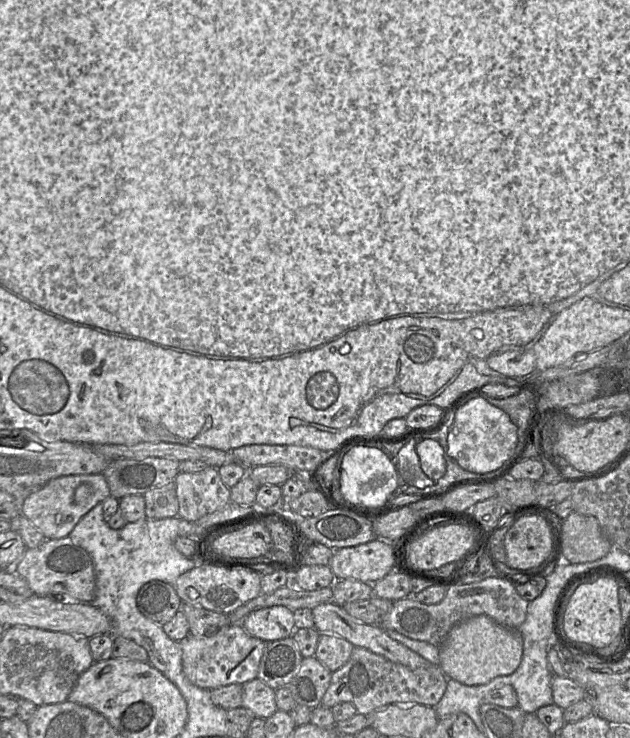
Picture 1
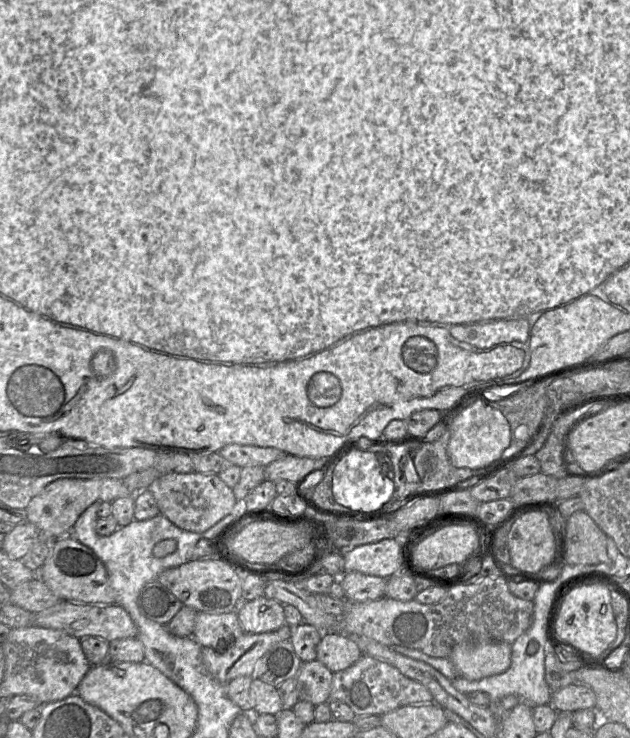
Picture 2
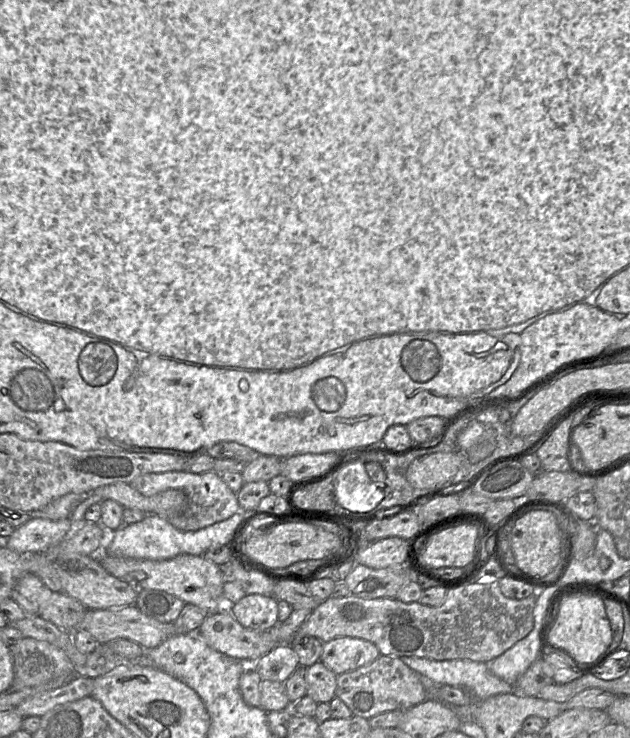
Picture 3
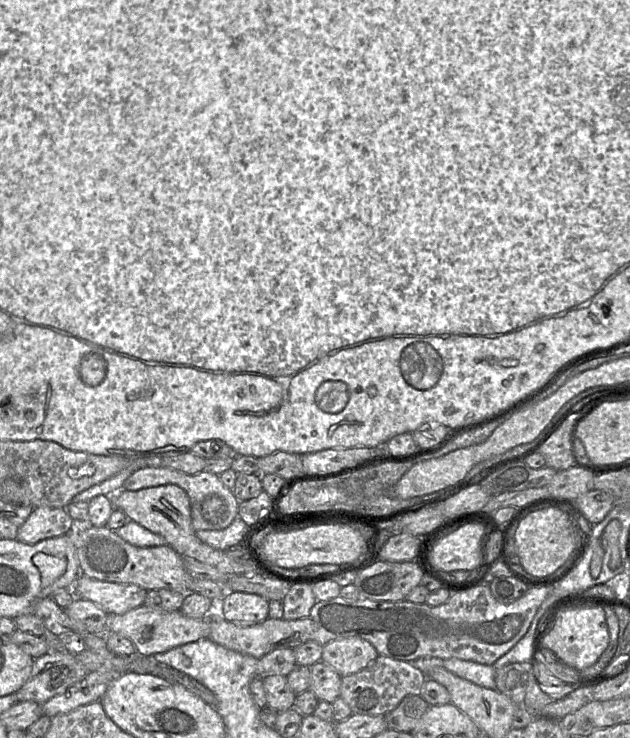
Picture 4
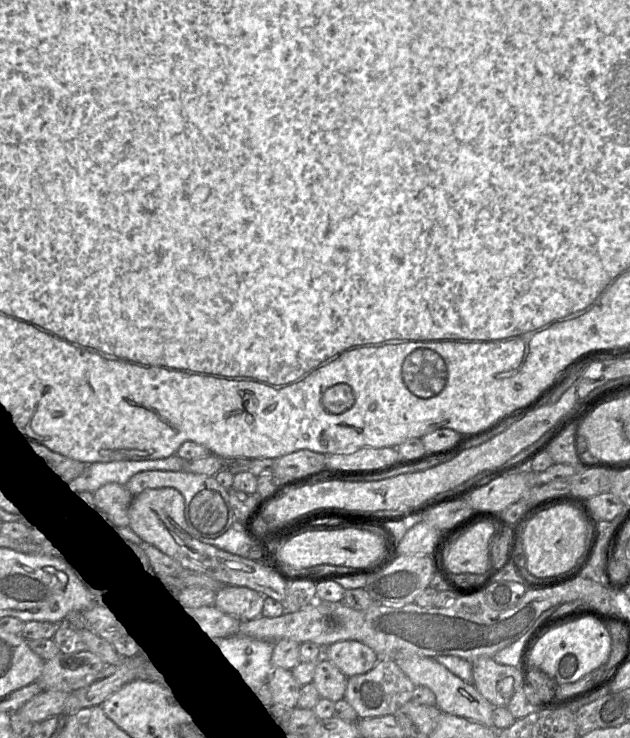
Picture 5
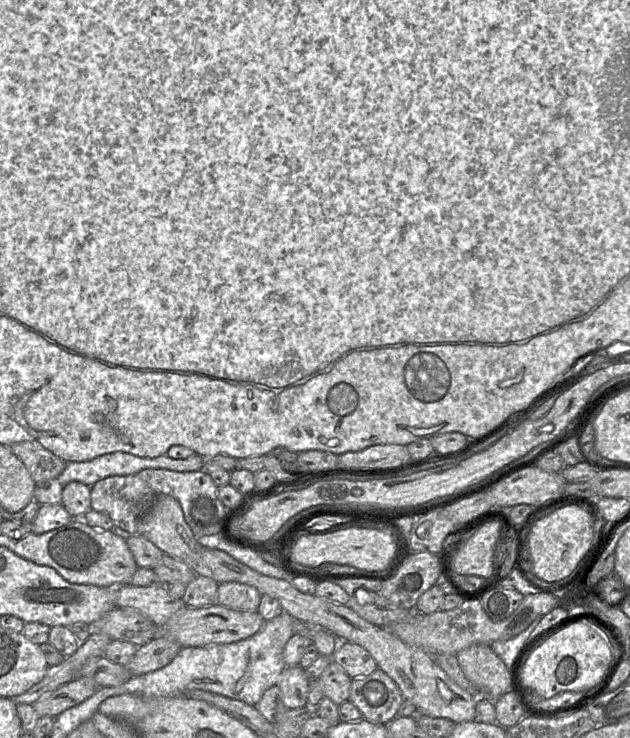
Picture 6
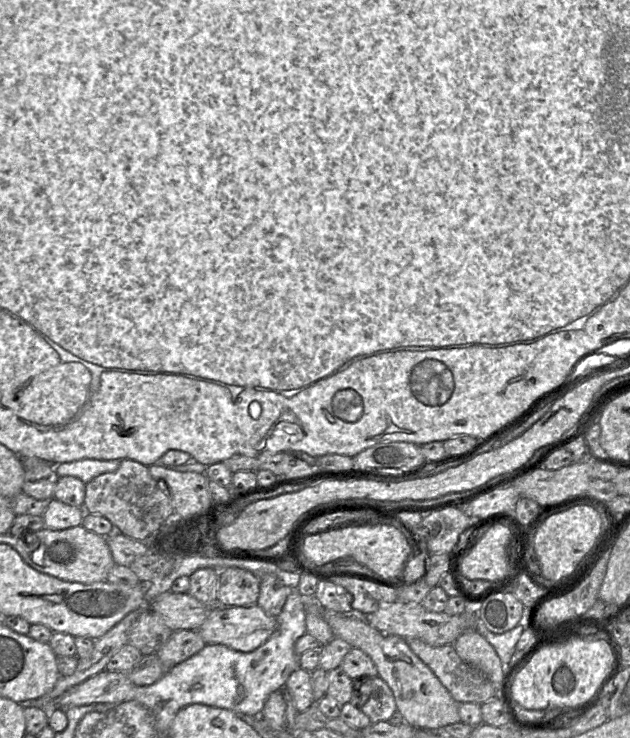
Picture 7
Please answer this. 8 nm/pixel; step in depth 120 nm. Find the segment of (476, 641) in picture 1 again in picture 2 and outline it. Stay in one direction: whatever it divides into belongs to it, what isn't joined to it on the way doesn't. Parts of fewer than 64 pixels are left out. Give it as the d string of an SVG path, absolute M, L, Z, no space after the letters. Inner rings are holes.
M458 644L450 656L458 676L469 681L505 672L511 664L511 644Z

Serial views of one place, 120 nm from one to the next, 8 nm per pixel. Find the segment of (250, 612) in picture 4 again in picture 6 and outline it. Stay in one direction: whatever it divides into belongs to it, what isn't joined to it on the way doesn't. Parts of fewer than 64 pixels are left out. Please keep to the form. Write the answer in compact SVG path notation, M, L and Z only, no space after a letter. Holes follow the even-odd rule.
M240 582L219 583L217 604L242 612L256 612L261 601L260 592L253 586Z

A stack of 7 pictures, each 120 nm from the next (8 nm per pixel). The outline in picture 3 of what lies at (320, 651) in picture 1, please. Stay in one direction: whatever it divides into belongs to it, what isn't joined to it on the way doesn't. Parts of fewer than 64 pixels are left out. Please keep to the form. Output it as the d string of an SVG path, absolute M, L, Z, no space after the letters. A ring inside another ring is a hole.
M338 637L323 643L320 661L338 676L367 666L379 656L379 649L370 641Z

